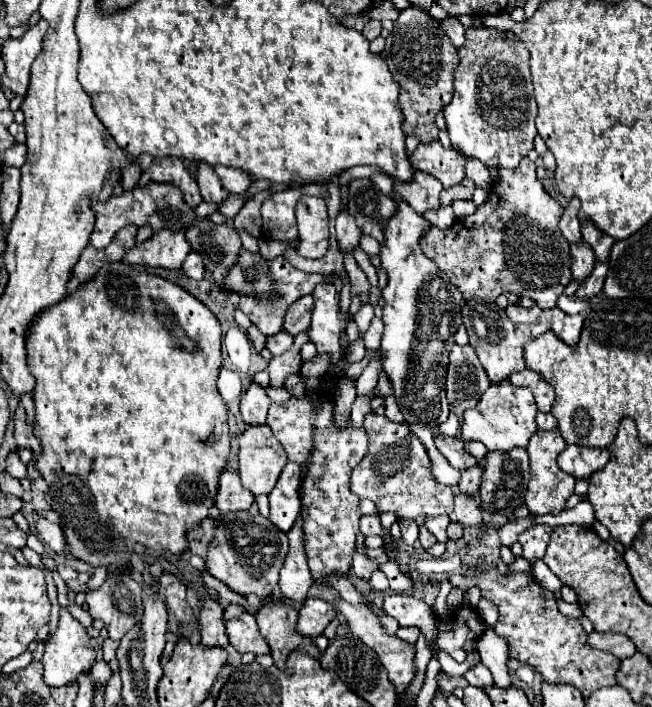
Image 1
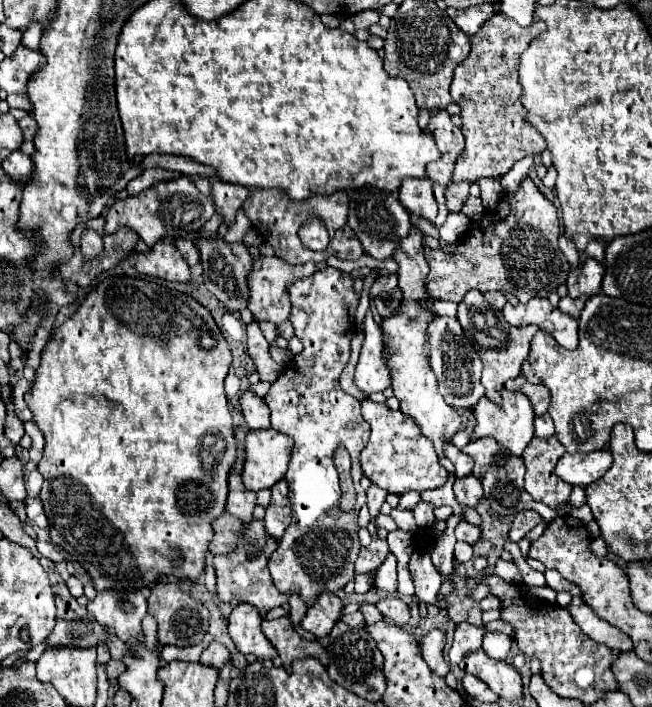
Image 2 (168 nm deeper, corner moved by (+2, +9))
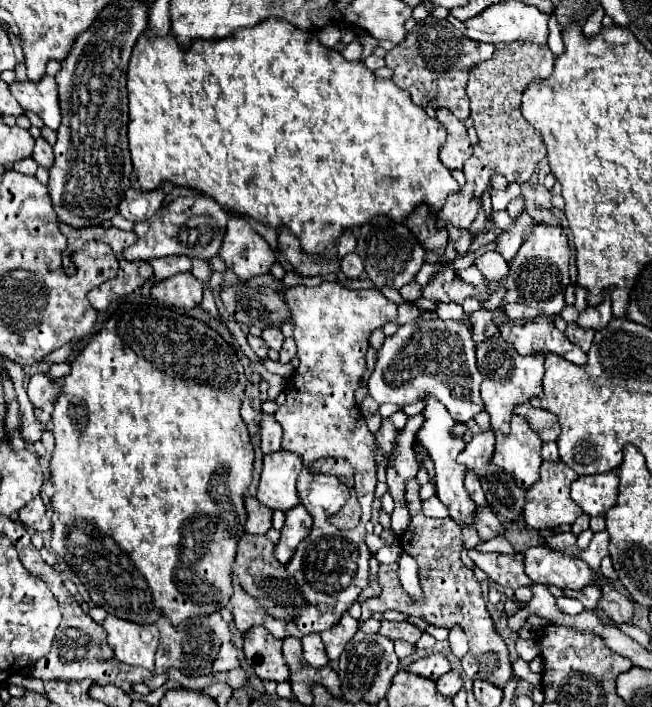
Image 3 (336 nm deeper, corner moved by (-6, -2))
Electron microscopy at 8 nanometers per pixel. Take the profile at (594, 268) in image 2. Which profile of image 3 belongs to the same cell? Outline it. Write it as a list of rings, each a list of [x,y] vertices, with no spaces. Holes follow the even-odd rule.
[[[604,296],[604,302],[600,304],[600,308],[586,308],[580,318],[578,318],[578,326],[580,328],[590,328],[590,330],[602,330],[606,328],[606,324],[612,320],[612,310],[610,310],[610,298]]]

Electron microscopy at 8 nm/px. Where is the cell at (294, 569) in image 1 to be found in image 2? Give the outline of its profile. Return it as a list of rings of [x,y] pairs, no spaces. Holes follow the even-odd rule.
[[[292,593],[288,603],[290,603],[290,621],[292,621],[294,625],[298,625],[300,619],[304,617],[304,613],[306,613],[306,601],[304,601],[298,593]]]

